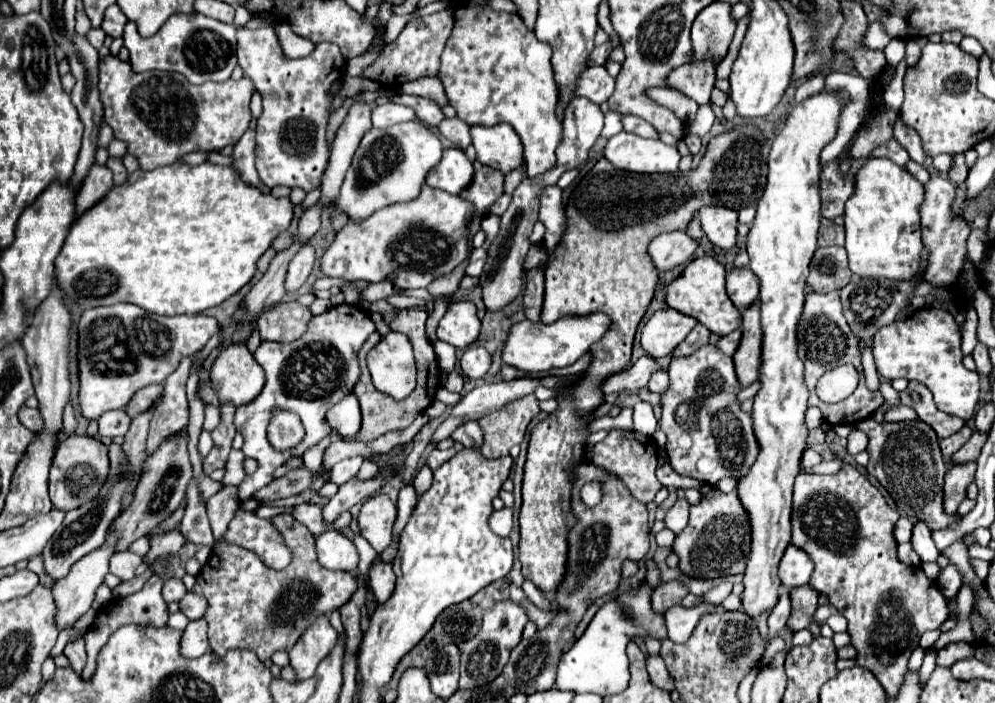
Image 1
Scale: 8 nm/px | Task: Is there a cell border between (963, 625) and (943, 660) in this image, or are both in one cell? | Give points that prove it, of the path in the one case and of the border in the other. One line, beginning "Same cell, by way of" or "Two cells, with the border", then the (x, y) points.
Two cells, with the border (937, 652), (939, 652), (943, 647), (946, 647), (949, 643), (957, 642), (960, 640), (972, 644)

